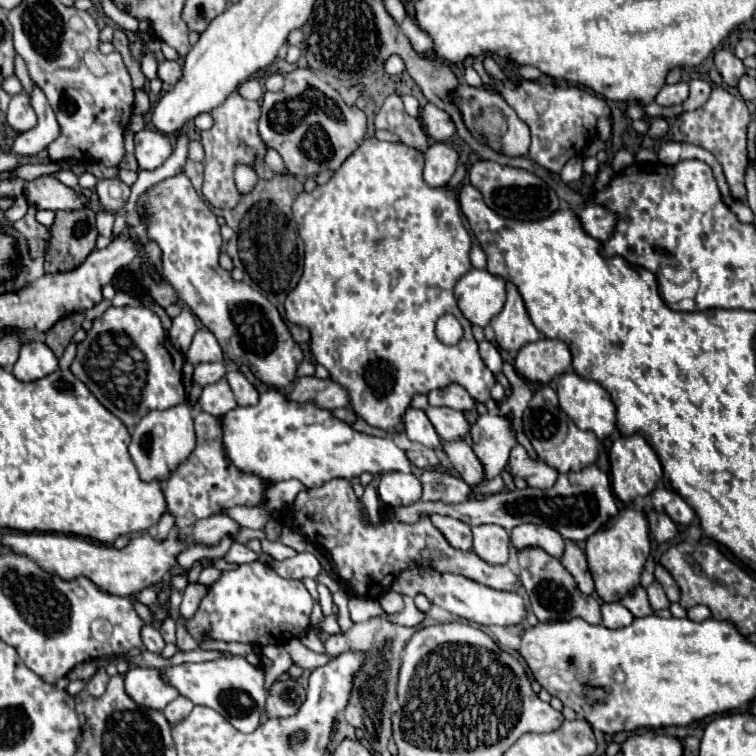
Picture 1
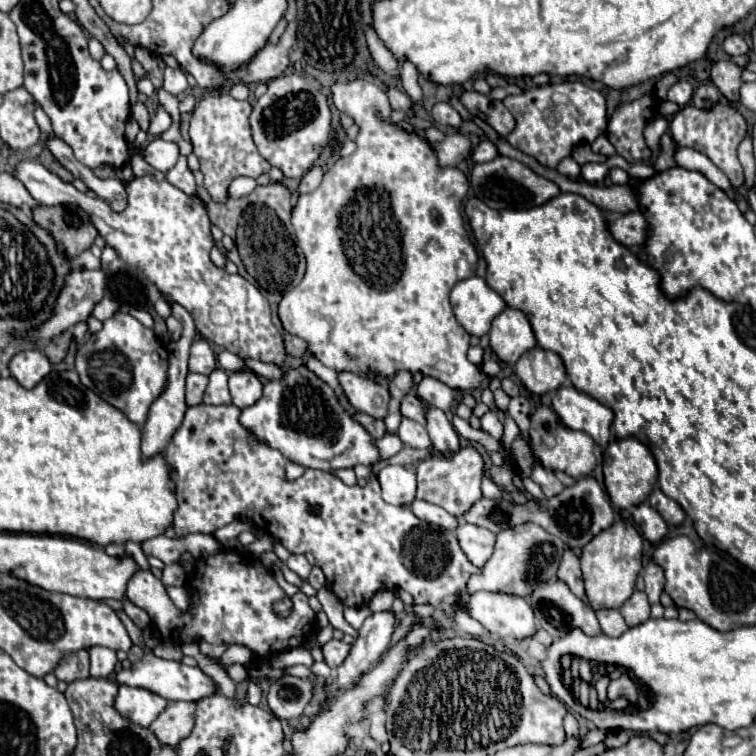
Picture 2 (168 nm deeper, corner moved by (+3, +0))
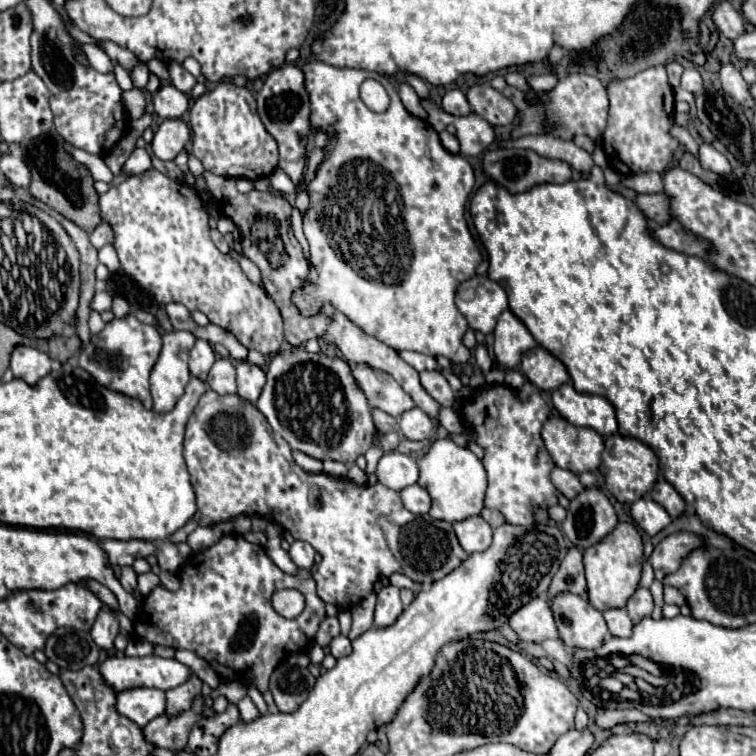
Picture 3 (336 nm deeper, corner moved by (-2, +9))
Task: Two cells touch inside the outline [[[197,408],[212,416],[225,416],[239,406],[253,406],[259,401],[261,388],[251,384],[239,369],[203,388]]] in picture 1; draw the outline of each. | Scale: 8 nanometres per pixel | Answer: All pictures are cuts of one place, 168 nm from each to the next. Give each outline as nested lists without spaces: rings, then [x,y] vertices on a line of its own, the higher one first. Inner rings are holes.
[[[239,369],[226,373],[224,378],[226,378],[231,387],[231,391],[233,391],[237,405],[253,406],[254,404],[257,404],[257,401],[259,401],[260,398],[261,388],[251,384]]]
[[[221,378],[214,384],[203,388],[198,399],[197,408],[208,412],[212,416],[225,416],[228,412],[237,408],[233,391],[226,378]]]

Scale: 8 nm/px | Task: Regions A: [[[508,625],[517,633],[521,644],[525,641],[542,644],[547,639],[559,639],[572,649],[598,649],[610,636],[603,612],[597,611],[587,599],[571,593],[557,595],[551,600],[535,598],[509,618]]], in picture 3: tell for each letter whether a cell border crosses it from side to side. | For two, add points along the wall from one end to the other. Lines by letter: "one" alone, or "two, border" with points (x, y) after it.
A: two, border (548, 600), (547, 602), (552, 611), (560, 637)

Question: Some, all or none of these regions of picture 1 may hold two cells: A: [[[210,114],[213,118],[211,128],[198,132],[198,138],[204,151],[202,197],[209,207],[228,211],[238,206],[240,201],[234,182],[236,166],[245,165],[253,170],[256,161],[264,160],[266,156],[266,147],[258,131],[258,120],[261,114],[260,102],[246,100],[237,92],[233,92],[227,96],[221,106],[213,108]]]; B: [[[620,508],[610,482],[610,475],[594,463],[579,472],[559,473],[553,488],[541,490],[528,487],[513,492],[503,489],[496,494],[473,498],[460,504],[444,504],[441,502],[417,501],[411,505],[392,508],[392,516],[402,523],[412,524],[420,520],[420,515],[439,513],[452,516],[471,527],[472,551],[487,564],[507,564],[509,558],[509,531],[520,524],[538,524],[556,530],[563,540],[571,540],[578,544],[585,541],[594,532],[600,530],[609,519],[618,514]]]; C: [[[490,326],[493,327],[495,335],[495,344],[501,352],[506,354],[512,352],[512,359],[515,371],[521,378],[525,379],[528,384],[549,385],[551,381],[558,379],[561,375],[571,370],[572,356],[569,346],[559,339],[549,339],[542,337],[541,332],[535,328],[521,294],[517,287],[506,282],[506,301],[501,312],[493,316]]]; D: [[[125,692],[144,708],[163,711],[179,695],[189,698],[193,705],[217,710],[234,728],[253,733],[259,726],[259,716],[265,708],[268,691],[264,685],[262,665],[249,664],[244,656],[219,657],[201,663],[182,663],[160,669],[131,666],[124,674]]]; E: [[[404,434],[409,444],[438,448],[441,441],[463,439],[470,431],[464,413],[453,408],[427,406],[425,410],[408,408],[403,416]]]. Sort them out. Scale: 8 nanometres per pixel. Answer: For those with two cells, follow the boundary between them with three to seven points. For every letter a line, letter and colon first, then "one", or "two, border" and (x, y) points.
A: one
B: two, border (471, 527), (480, 523), (495, 523), (508, 532)
C: two, border (541, 337), (525, 344), (514, 355)
D: two, border (160, 669), (160, 677), (180, 694)
E: two, border (424, 411), (432, 426), (441, 440)

